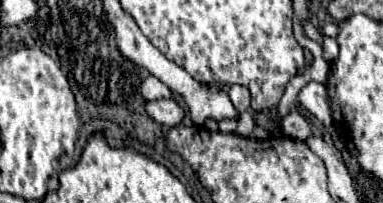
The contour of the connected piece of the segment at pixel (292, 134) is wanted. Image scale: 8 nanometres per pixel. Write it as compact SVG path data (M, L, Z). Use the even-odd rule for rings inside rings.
M299 112L287 114L283 118L283 122L281 122L281 128L289 138L295 138L295 140L307 140L311 136L311 128L309 128L307 120Z

